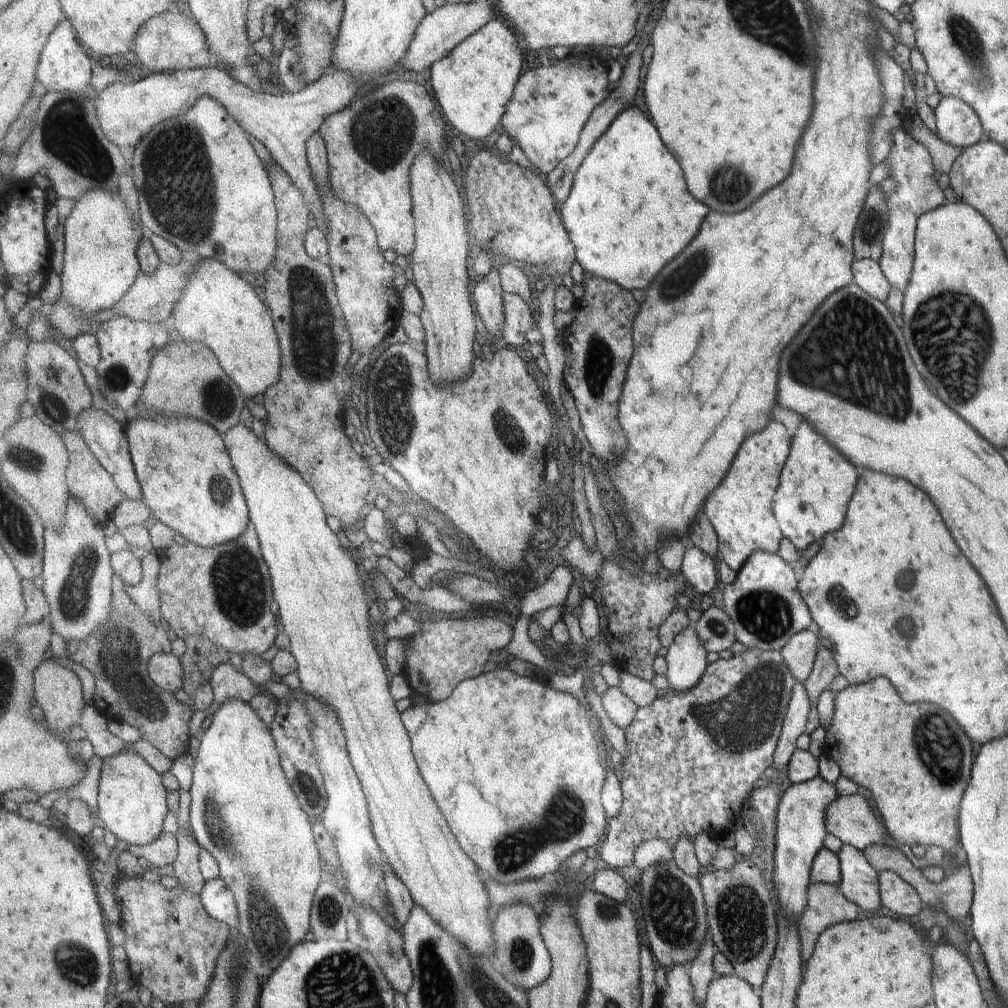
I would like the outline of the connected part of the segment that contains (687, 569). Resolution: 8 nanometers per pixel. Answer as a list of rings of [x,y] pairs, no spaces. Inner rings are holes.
[[[692,545],[686,550],[682,571],[688,580],[687,584],[690,584],[697,594],[711,594],[719,587],[721,580],[717,560],[718,558],[713,558]]]

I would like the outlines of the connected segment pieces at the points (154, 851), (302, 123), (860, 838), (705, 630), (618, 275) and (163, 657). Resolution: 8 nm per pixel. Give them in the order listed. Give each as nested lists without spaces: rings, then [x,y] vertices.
[[[163,833],[146,845],[131,845],[128,848],[135,856],[143,857],[152,866],[173,866],[179,856],[179,841],[175,834]]]
[[[214,64],[204,69],[187,69],[182,71],[169,71],[162,73],[140,74],[140,80],[133,83],[115,83],[106,88],[100,95],[93,99],[98,117],[111,142],[124,151],[131,152],[135,146],[142,142],[141,138],[153,130],[155,124],[164,120],[175,118],[185,114],[202,96],[212,96],[218,100],[239,121],[244,129],[261,142],[271,154],[272,158],[279,163],[285,172],[294,180],[303,192],[303,196],[313,212],[313,224],[326,229],[326,217],[322,212],[322,202],[313,178],[311,165],[308,160],[307,140],[319,131],[326,122],[327,117],[347,108],[355,98],[357,89],[362,84],[356,81],[348,72],[333,70],[331,74],[323,76],[318,81],[309,83],[305,90],[300,93],[285,92],[281,95],[270,95],[261,91],[255,92],[246,87],[242,82],[232,77],[227,71],[219,70]]]
[[[861,795],[838,796],[824,812],[827,833],[862,851],[867,845],[893,845],[886,828]]]
[[[712,606],[702,611],[696,627],[709,652],[723,652],[739,642],[735,623],[724,608]]]
[[[635,106],[622,110],[590,148],[575,175],[571,194],[561,208],[563,222],[576,248],[576,260],[585,275],[615,281],[631,292],[650,287],[663,266],[690,246],[711,210],[693,198],[683,168],[663,144],[656,124]]]
[[[157,653],[149,661],[150,677],[165,692],[175,694],[184,690],[184,668],[182,661],[173,653]]]

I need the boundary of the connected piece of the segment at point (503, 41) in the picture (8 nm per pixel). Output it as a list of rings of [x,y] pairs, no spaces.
[[[497,16],[477,33],[469,35],[449,56],[435,63],[430,71],[434,95],[448,122],[474,138],[495,136],[495,128],[506,115],[515,86],[521,78],[523,50],[515,32]]]

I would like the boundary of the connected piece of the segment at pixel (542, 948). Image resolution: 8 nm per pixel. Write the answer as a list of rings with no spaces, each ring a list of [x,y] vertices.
[[[517,903],[502,906],[494,915],[494,946],[492,959],[498,970],[516,987],[527,991],[550,978],[553,971],[552,956],[542,939],[539,914],[530,904]]]

